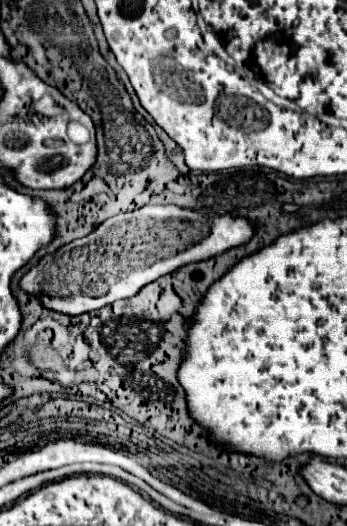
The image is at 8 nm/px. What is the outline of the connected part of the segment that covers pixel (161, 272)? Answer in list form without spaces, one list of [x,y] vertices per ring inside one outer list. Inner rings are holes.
[[[175,204],[167,206],[141,206],[131,212],[117,214],[109,220],[105,220],[97,230],[91,234],[77,238],[65,246],[61,246],[55,252],[45,254],[21,280],[19,288],[27,292],[29,296],[37,296],[39,302],[59,314],[65,316],[79,316],[85,312],[99,310],[107,304],[113,304],[121,298],[135,296],[145,284],[175,272],[177,268],[185,264],[193,264],[197,260],[209,260],[213,256],[219,256],[235,246],[247,244],[255,236],[257,224],[251,220],[245,220],[243,216],[229,216],[229,214],[201,214],[197,210],[189,208],[175,208]]]

